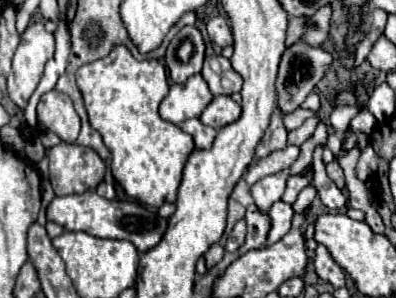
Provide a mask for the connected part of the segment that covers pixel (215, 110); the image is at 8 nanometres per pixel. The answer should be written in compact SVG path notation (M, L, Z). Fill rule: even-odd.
M218 95L202 111L200 121L214 127L214 129L220 129L220 127L224 127L228 123L234 123L234 119L238 119L240 113L242 113L242 109L240 109L240 105L236 101L232 101L232 97Z

